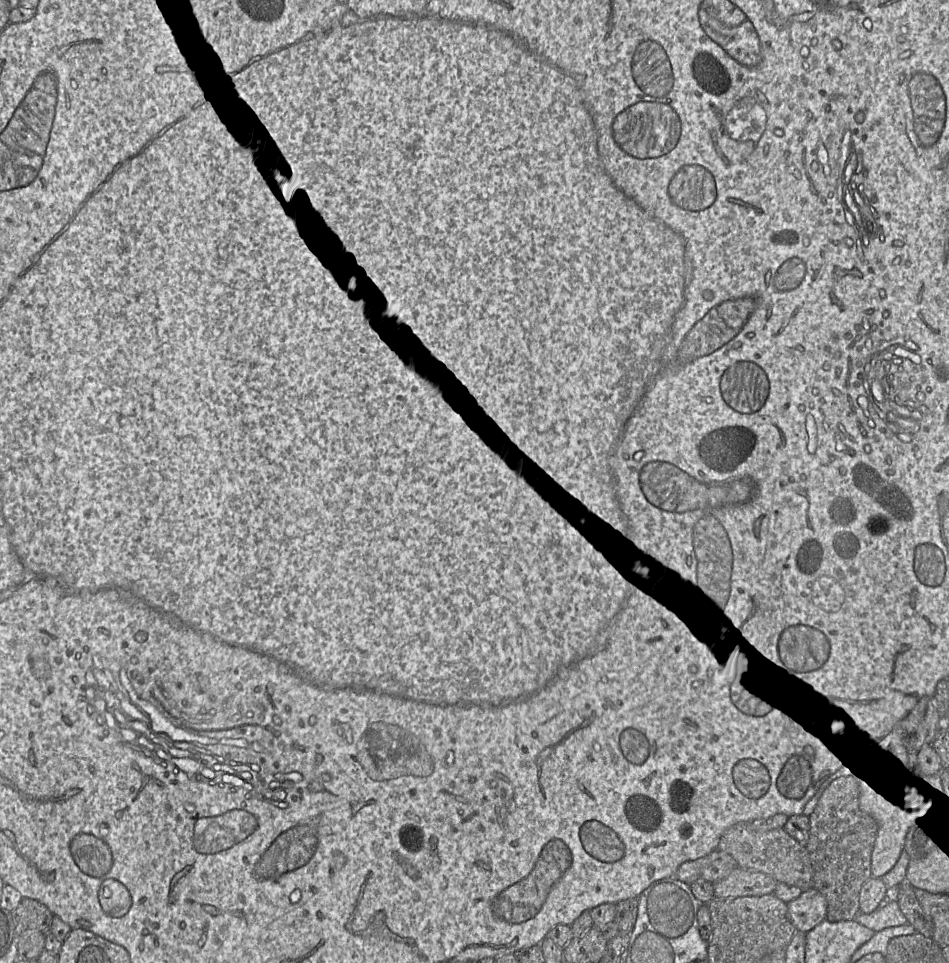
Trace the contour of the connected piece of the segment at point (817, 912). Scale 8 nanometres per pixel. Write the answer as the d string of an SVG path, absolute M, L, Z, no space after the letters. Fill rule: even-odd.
M814 888L803 891L798 898L788 902L787 907L792 924L804 933L824 921L827 916L826 899Z

